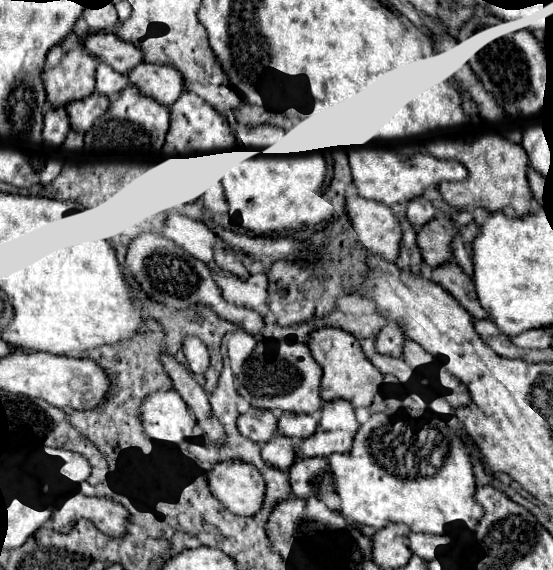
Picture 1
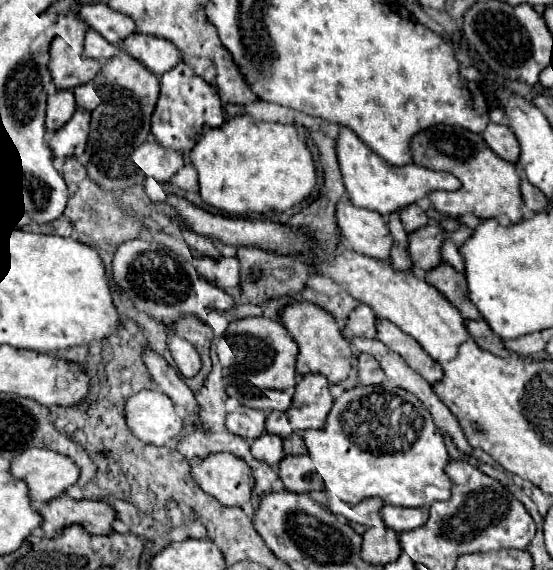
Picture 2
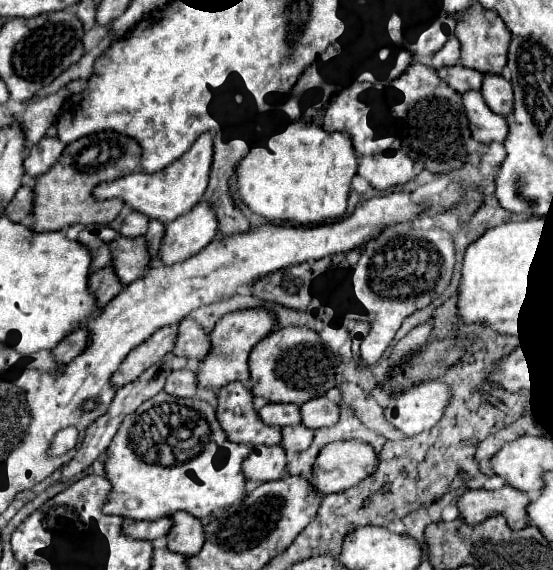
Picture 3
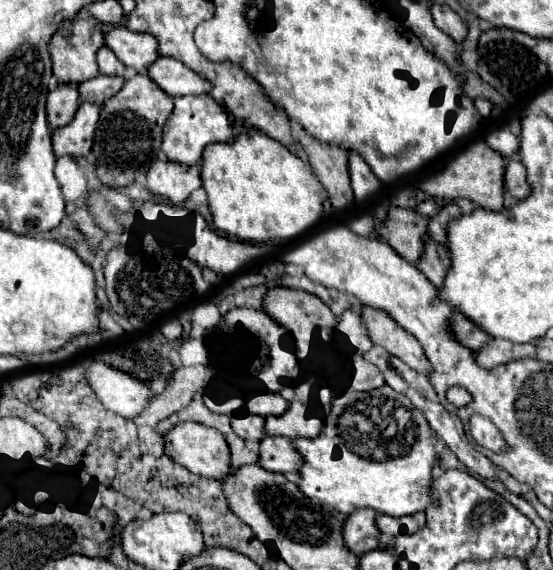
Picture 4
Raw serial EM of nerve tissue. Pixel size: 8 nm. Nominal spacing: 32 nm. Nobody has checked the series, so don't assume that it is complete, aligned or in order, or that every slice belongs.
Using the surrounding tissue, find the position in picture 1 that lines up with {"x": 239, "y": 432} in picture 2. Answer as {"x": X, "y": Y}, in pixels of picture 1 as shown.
{"x": 247, "y": 436}

